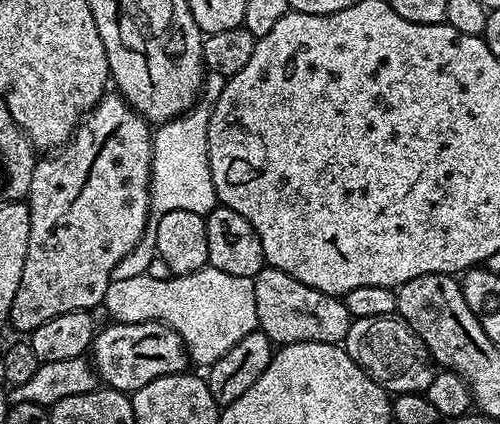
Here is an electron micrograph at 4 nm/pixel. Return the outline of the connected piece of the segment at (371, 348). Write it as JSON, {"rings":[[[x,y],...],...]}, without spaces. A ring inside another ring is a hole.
{"rings":[[[387,315],[353,319],[342,346],[374,382],[396,395],[427,392],[430,381],[437,373],[428,346],[399,317]]]}

